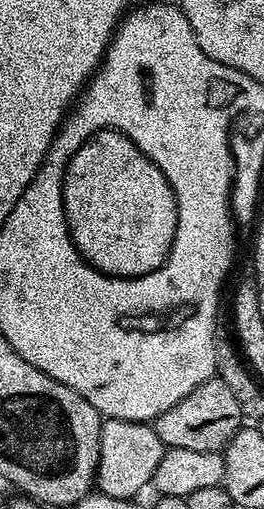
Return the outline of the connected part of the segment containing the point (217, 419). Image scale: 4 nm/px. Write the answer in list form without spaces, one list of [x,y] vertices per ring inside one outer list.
[[[213,376],[209,381],[193,388],[185,400],[173,404],[173,408],[168,408],[166,412],[161,412],[153,425],[157,436],[161,436],[164,447],[190,448],[193,452],[219,452],[244,422],[241,404],[237,404],[229,384],[225,384],[225,380],[218,376]]]

